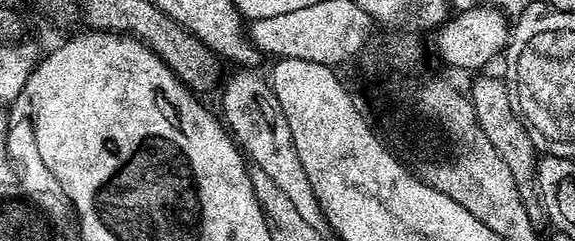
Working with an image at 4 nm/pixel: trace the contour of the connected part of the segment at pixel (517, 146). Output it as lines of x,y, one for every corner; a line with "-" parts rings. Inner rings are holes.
488,73
478,76
483,76
483,78
478,78
471,84
470,90
468,89
470,103
474,106
476,118
479,120
480,126
484,128
484,133
488,136
489,143
500,154
501,160
504,160
504,163
508,165
527,212
532,219
541,219
544,211
539,203
538,191
534,184
534,167
536,165
534,145
524,128
524,124
516,116
516,112
512,108
510,97
508,96
508,86
505,81
501,77
493,78

